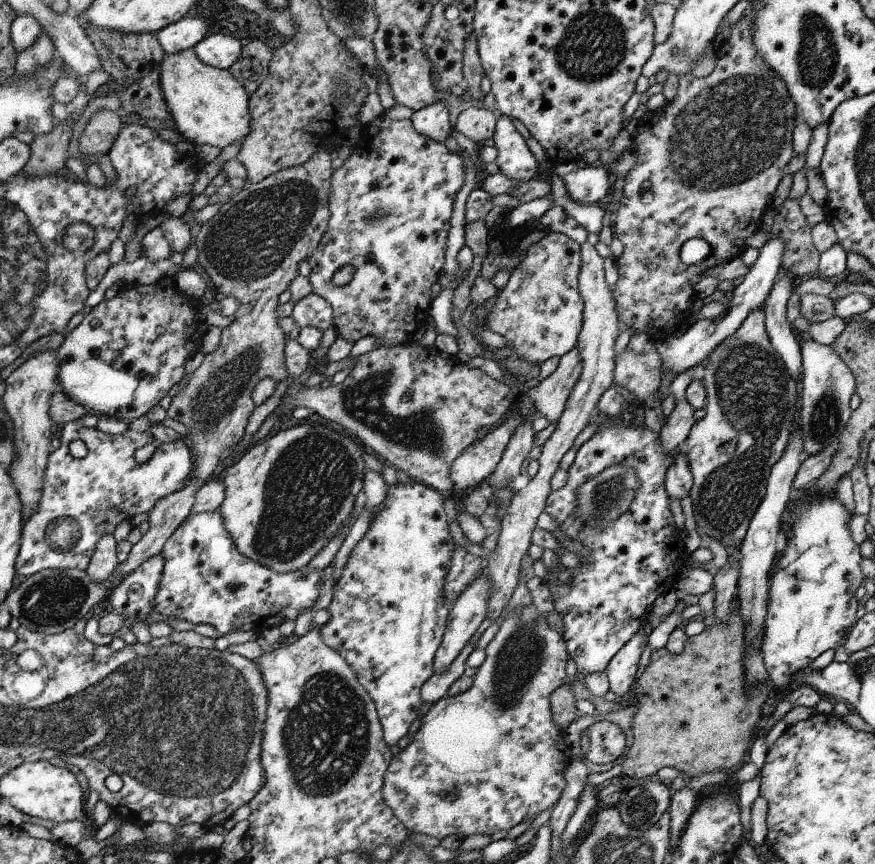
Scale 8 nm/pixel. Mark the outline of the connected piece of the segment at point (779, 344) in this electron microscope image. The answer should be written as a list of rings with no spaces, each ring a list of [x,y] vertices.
[[[781,271],[777,276],[768,298],[762,305],[766,317],[766,332],[770,338],[770,344],[778,352],[778,356],[784,362],[786,370],[794,380],[801,380],[802,360],[801,350],[791,323],[786,319],[786,304],[793,293],[797,281],[793,275]]]

